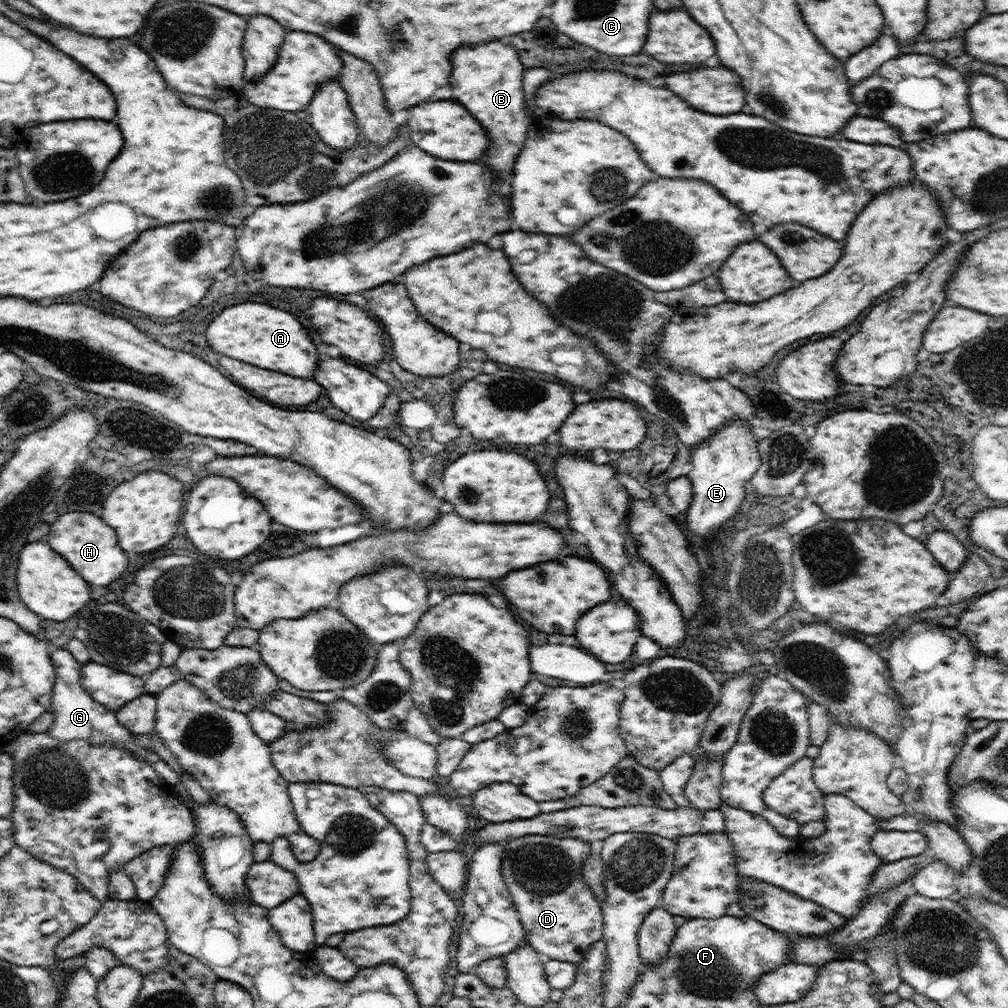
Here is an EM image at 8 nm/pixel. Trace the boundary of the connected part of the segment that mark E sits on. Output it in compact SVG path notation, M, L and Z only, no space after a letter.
M738 419L728 421L714 436L704 439L693 448L690 468L685 470L694 491L686 511L691 532L706 536L706 532L714 532L720 524L732 522L749 489L750 479L761 465L757 443L748 421Z

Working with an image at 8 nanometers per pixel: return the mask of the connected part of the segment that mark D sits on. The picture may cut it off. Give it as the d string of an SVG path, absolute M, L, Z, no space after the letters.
M526 835L512 838L502 857L502 874L528 942L545 959L580 963L591 946L603 938L604 920L601 904L582 874L583 862L589 857L594 844L571 836Z

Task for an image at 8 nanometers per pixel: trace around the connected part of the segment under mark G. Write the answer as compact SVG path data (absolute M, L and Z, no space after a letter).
M51 647L50 660L54 670L56 671L56 679L54 682L52 703L50 704L50 712L52 712L56 720L50 729L46 731L59 741L71 740L87 740L91 745L115 744L118 748L130 749L137 758L150 761L154 765L154 770L169 783L170 786L176 786L181 782L181 776L178 775L168 763L154 752L143 747L138 747L132 741L134 735L123 724L119 723L116 714L112 713L108 708L96 700L84 690L82 686L82 668L83 665L74 659L74 656L68 650L60 650L60 648Z

